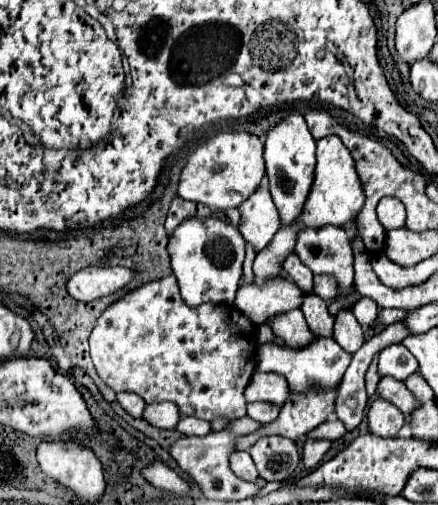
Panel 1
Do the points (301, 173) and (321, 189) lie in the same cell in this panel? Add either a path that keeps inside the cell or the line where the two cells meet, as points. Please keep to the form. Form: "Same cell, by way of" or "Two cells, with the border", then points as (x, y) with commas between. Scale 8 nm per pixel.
Two cells, with the border (282, 226), (296, 224), (296, 220), (299, 218), (303, 205), (309, 196), (316, 167), (316, 142)

